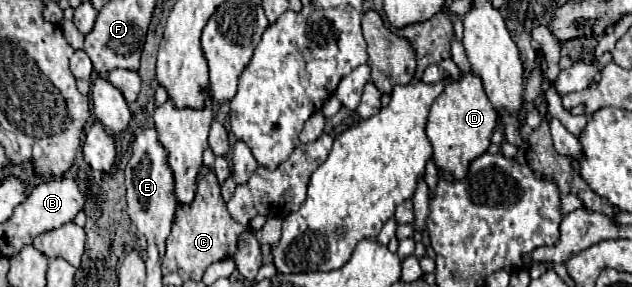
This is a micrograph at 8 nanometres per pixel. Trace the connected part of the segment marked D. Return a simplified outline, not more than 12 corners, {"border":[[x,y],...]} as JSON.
{"border":[[479,75],[431,105],[427,137],[445,179],[463,179],[497,127]]}

